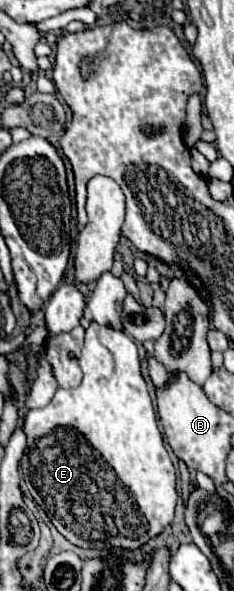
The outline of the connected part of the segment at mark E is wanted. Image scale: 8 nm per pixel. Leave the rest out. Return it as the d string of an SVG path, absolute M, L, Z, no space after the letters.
M90 323L90 327L86 329L86 343L82 349L82 357L80 357L80 367L84 369L84 379L76 389L58 389L54 399L42 407L42 409L30 409L24 415L24 433L28 439L26 451L20 459L20 469L22 469L22 477L24 483L30 491L30 495L34 497L34 501L46 511L48 519L52 521L52 525L76 547L82 549L92 549L92 547L114 547L114 549L126 549L126 551L136 551L142 545L146 545L150 539L158 537L174 519L174 507L176 507L176 473L174 473L174 465L168 457L168 451L164 447L164 439L162 433L158 431L156 425L156 417L154 417L154 409L152 409L152 399L148 395L148 387L140 375L140 359L138 359L138 349L134 345L134 341L124 333L124 331L116 331L110 327L102 327L98 323Z

